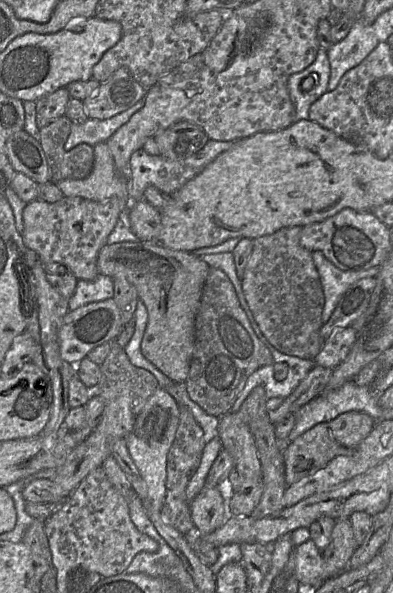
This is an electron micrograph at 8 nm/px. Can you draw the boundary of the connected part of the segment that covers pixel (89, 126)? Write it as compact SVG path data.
M142 99L129 109L108 119L98 120L88 118L82 123L72 121L71 132L65 142L64 148L70 150L82 143L93 147L100 142L108 141L144 104L145 101Z

